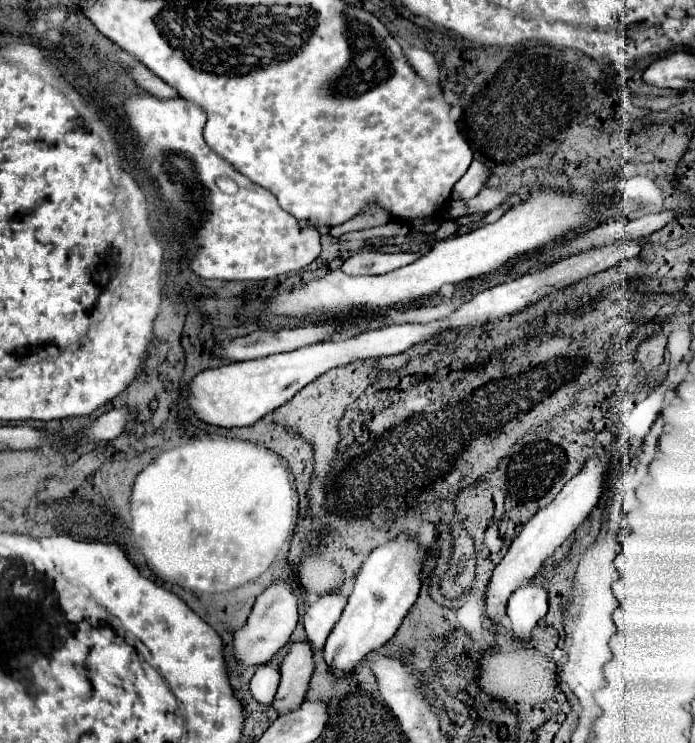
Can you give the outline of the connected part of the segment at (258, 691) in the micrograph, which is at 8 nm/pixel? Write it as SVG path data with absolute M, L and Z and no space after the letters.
M264 664L256 670L256 674L252 676L248 690L250 696L258 702L258 704L270 704L274 700L274 692L278 688L278 668Z

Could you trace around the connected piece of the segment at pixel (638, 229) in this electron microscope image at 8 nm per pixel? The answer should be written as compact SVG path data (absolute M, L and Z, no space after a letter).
M664 210L660 214L652 213L645 215L637 220L626 223L625 235L630 239L636 239L642 236L647 237L659 230L659 228L670 224L670 222L674 222L676 216L678 216L676 210Z

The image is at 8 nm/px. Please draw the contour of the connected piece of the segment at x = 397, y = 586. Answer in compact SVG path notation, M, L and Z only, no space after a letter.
M402 534L396 540L372 550L362 562L344 612L324 644L324 662L334 676L352 674L370 652L382 648L394 636L406 612L418 598L420 570L426 554L428 548L408 540L408 536Z

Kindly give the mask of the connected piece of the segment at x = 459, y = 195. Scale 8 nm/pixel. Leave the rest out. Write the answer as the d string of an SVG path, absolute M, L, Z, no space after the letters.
M474 160L470 164L468 172L456 182L456 186L452 190L452 198L454 200L470 200L486 186L488 176L490 176L490 170L480 160Z

